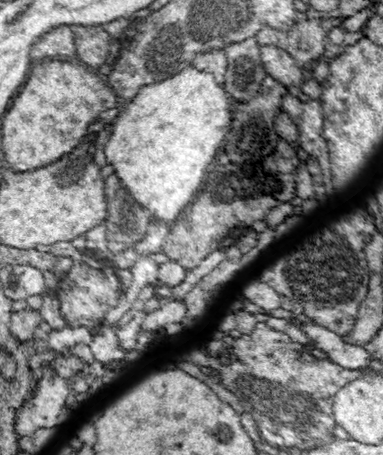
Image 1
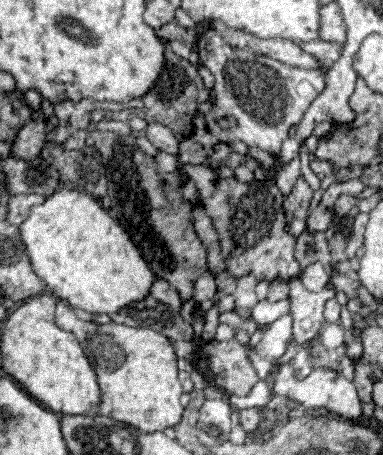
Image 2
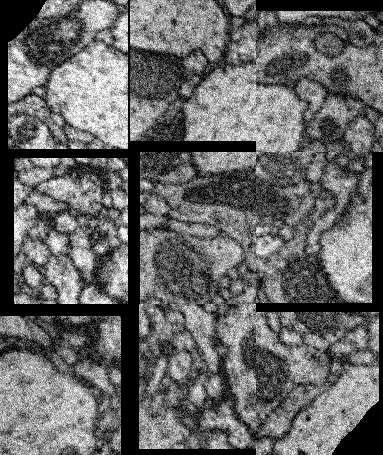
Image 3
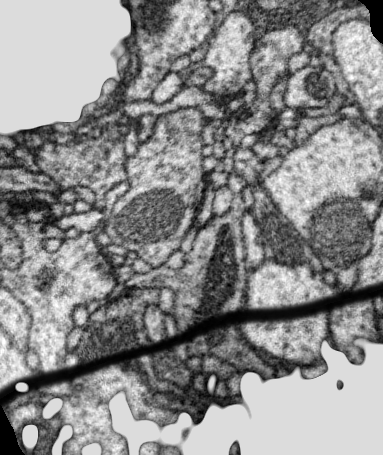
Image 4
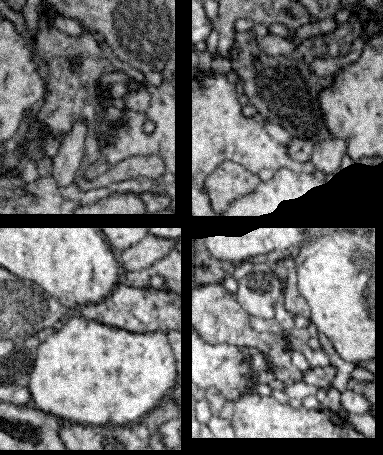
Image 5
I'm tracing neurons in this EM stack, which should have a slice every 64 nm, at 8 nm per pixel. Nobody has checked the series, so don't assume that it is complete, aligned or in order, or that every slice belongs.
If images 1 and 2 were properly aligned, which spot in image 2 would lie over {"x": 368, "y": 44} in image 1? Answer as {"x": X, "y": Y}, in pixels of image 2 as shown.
{"x": 0, "y": 45}

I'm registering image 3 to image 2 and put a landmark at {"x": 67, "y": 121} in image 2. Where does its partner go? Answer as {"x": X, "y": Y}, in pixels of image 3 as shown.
{"x": 336, "y": 173}

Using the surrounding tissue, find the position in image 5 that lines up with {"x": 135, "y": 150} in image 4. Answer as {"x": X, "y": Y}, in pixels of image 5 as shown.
{"x": 66, "y": 23}

